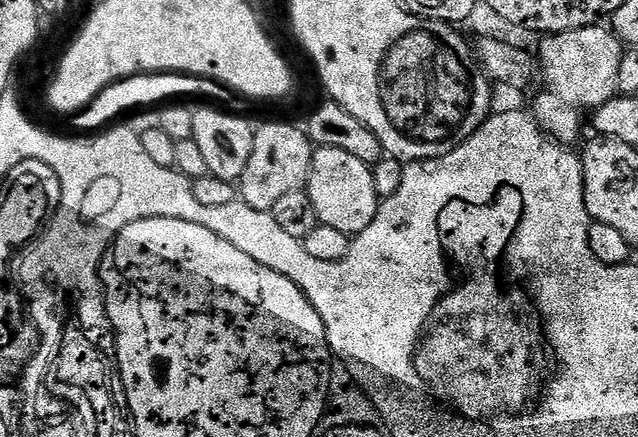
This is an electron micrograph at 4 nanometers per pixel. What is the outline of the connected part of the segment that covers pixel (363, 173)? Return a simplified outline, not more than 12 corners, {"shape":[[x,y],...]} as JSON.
{"shape":[[317,147],[306,189],[321,224],[355,238],[382,203],[372,168]]}

